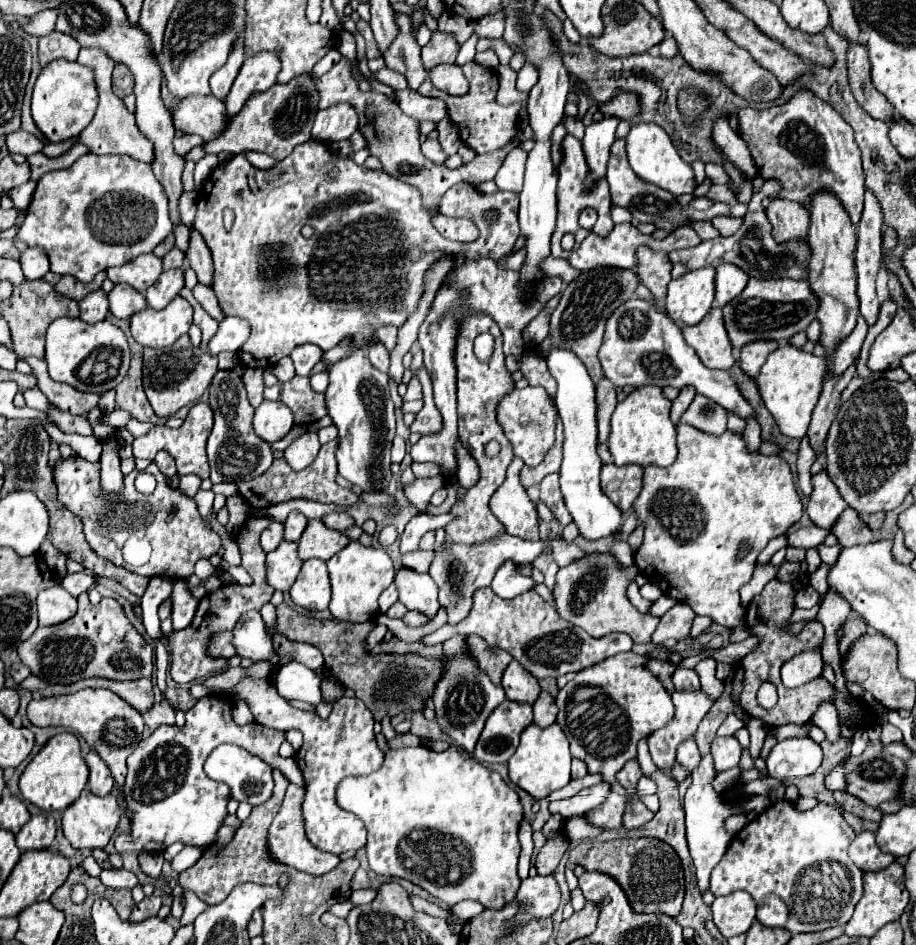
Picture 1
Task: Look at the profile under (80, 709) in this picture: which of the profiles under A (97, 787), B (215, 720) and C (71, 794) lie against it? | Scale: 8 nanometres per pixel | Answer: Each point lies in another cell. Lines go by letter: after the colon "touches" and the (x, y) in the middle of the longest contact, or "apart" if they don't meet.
A: touches (105, 764)
B: touches (126, 764)
C: touches (73, 732)

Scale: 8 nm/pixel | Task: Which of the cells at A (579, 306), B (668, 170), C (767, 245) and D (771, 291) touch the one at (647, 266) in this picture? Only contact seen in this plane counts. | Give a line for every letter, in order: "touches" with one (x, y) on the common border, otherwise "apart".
A: touches (637, 275)
B: apart
C: touches (671, 265)
D: apart

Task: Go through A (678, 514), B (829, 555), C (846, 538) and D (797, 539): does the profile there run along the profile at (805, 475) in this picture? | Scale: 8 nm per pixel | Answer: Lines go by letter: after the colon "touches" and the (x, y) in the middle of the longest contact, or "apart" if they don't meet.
A: touches (796, 487)
B: apart
C: apart
D: apart

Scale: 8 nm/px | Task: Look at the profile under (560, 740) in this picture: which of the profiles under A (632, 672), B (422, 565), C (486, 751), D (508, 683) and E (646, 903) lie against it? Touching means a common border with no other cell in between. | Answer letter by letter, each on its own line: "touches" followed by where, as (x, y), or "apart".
A: touches (566, 737)
B: apart
C: touches (518, 742)
D: apart
E: apart

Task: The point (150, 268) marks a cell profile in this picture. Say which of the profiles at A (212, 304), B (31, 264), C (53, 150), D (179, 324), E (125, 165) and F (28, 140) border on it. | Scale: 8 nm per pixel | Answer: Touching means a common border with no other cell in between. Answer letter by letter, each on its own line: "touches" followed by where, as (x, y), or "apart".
A: apart
B: apart
C: apart
D: apart
E: touches (129, 261)
F: apart

